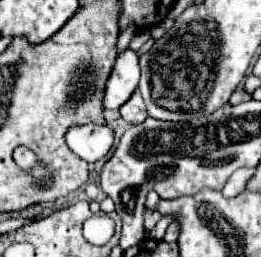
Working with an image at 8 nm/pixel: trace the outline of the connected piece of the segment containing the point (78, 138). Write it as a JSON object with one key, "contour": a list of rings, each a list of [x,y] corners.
{"contour":[[[74,124],[66,132],[66,142],[74,154],[86,162],[98,162],[114,144],[114,130],[108,124]]]}

